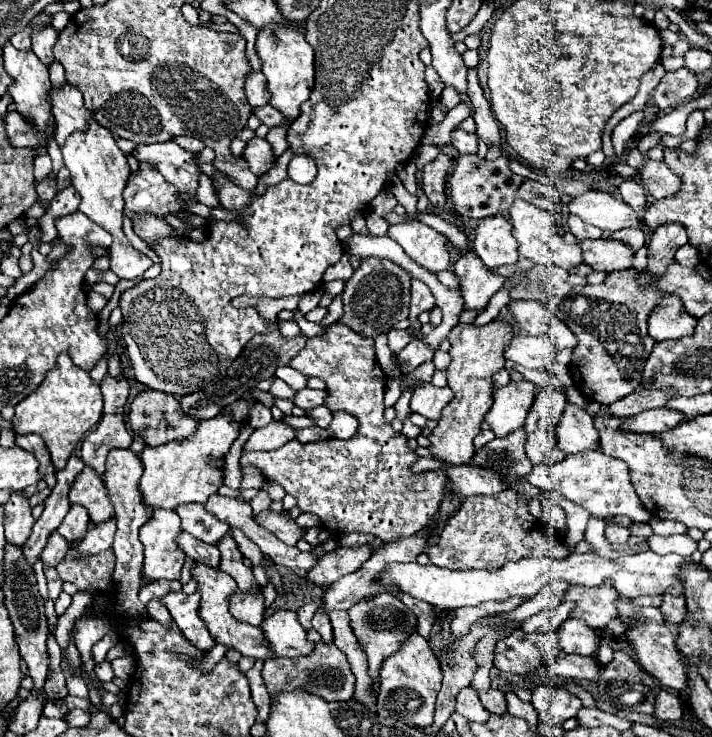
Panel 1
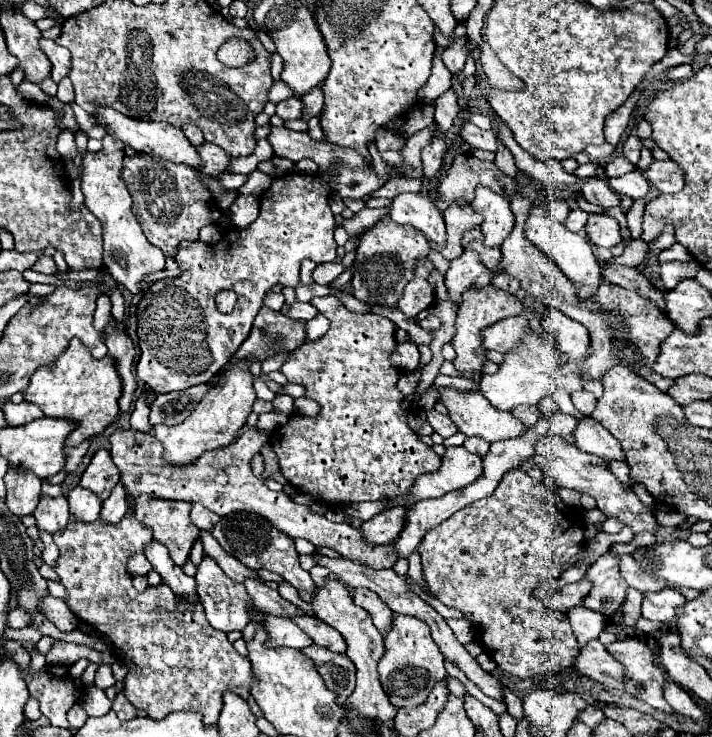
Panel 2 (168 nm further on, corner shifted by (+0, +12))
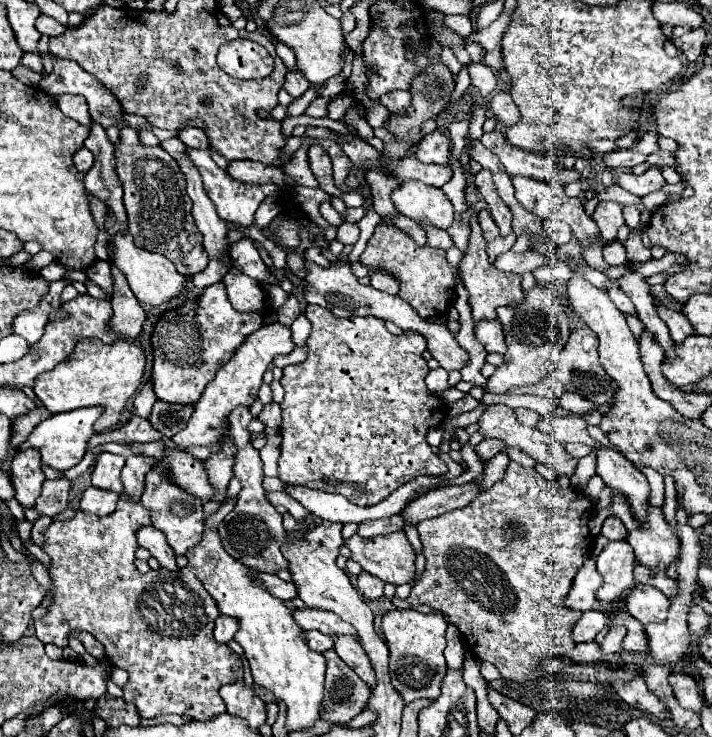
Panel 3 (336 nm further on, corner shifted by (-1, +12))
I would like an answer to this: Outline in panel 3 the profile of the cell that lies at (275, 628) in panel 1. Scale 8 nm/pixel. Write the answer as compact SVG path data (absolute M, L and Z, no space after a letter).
M334 636L334 644L336 644L334 648L336 648L338 656L368 684L368 688L374 688L376 674L370 666L370 658L360 648L360 644L356 644L356 640L352 636Z

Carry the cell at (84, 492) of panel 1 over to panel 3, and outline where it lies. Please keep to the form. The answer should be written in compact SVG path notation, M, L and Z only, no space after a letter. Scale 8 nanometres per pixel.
M108 452L100 454L96 460L96 466L94 466L94 472L92 472L92 486L122 494L120 472L122 472L124 462L126 462L126 458L118 456L118 454L108 454Z

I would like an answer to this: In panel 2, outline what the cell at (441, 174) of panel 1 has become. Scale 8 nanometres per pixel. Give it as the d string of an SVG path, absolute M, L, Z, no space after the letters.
M433 138L431 144L427 144L421 152L421 160L423 160L423 172L425 172L425 178L435 178L437 172L441 170L443 166L443 156L447 152L447 144L443 142L443 138Z

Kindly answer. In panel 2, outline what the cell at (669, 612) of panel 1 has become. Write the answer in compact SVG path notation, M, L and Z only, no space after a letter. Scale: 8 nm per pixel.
M663 588L659 592L645 592L641 612L649 620L671 622L675 618L675 608L685 604L685 596L679 590Z

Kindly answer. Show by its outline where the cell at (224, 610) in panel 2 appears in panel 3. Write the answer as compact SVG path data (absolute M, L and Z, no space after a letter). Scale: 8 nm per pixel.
M220 616L214 626L214 638L218 640L218 644L228 644L234 638L236 630L238 630L238 622L234 618Z

